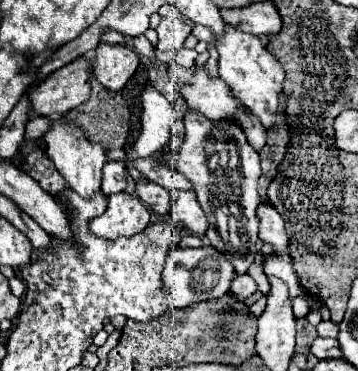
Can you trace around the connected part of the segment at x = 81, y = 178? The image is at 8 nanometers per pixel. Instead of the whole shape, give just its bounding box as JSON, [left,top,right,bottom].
[44,120,106,210]

